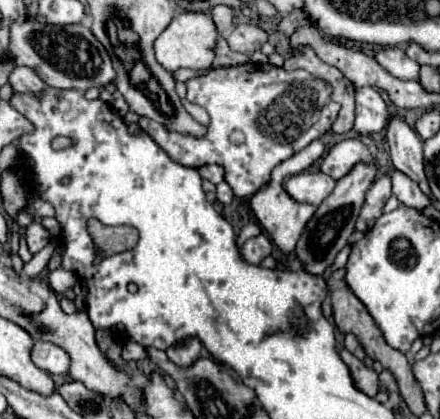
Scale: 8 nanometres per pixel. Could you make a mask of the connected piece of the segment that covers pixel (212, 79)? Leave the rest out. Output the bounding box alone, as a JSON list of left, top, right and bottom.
[138,62,340,198]

